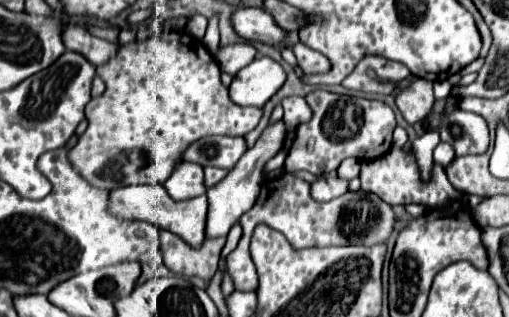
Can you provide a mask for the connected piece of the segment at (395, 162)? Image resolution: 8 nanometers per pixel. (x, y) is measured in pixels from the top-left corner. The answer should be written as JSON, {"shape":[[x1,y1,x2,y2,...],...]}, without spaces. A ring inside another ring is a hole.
{"shape":[[392,148,386,156,378,158,378,160,366,160,360,164,360,182,362,182,362,190,376,194,378,198,386,200,388,204,396,206,396,204,424,204,424,206,440,206,446,204,450,200,460,198,458,190,454,190,454,186,448,182,446,178,446,170,442,166,434,166,432,172,432,180,430,182,422,182,420,180,420,170,416,166,416,160,412,156,412,152,402,152,400,148]]}

